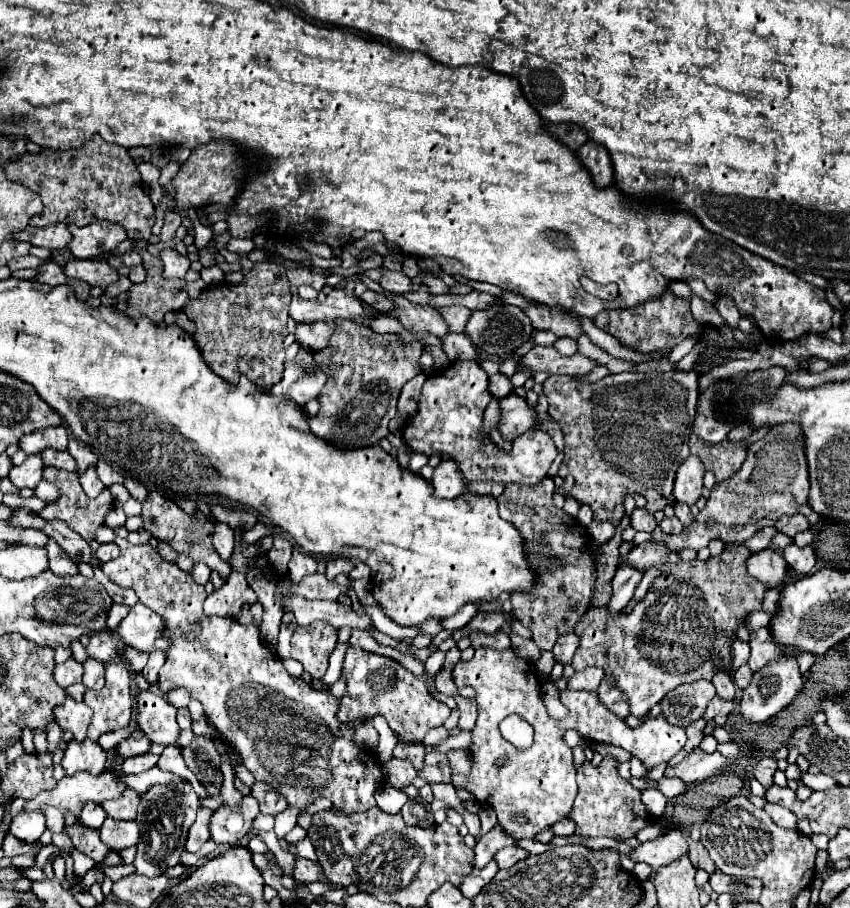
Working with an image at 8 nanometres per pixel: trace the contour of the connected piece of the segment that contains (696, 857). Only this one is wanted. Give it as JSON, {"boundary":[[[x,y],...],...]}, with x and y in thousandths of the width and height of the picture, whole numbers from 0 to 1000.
{"boundary":[[[808,925],[811,927],[811,945],[813,945],[813,952],[818,956],[827,956],[832,963],[839,963],[841,960],[841,952],[836,949],[829,932],[825,927],[815,927],[815,925]]]}

